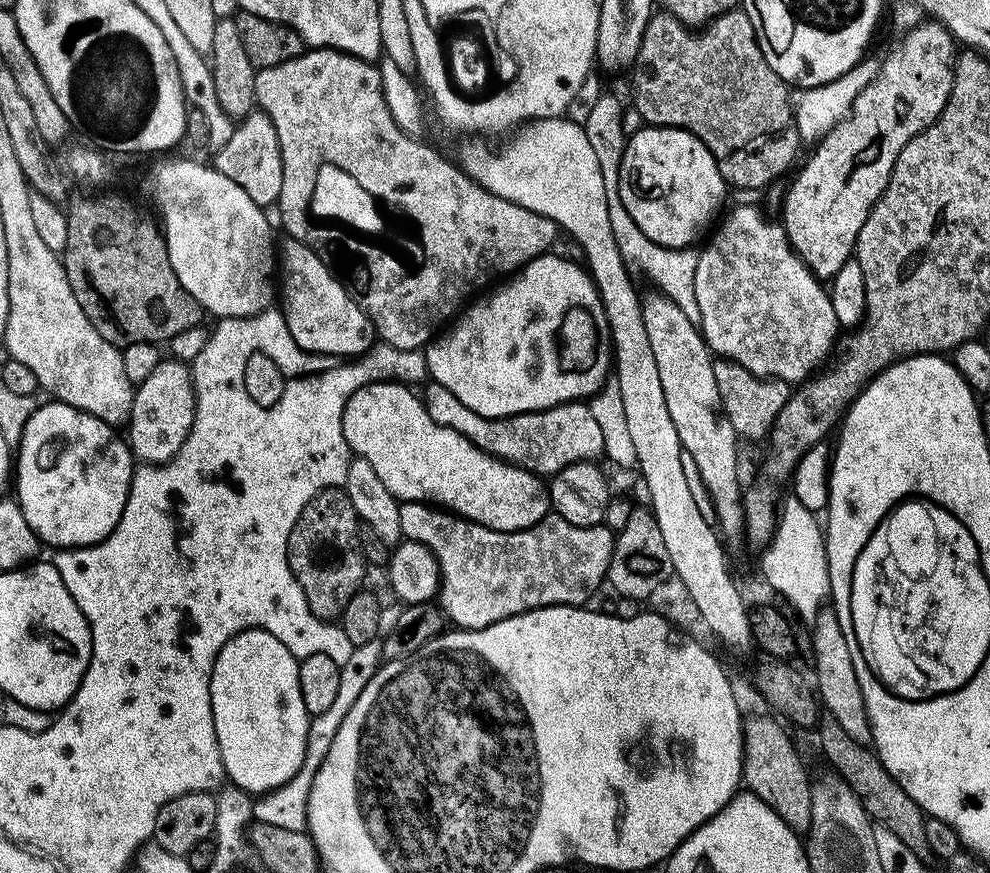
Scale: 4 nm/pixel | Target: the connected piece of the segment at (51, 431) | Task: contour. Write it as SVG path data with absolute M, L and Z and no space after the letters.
M41 403L30 422L26 422L14 460L14 496L41 545L48 547L49 544L52 550L88 548L91 544L100 544L118 526L128 501L134 457L127 443L116 437L117 429L113 425L69 404L48 403L52 404Z

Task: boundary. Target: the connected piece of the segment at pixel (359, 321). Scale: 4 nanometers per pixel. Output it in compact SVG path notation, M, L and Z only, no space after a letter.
M291 238L285 239L285 241L285 244L281 243L278 248L278 272L281 277L284 275L282 311L294 342L298 342L298 346L305 348L307 352L316 353L320 358L359 358L363 356L377 339L376 330L369 322L368 315L357 306L352 295L345 290L336 277L336 273L326 263L325 257L308 244Z

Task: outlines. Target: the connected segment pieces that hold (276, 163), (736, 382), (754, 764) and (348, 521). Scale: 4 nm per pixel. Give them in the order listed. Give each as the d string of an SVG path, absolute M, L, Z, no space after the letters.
M259 110L249 112L233 127L230 142L215 149L214 155L216 169L226 174L230 182L238 182L238 186L242 186L242 190L246 190L246 194L250 194L256 204L269 206L279 201L282 194L282 158L276 131L266 113Z
M713 359L714 378L718 382L718 398L722 398L724 416L730 418L737 437L756 440L759 436L767 437L772 431L772 424L778 418L782 406L792 397L793 385L785 380L773 380L766 376L756 376L746 366L733 360Z
M756 716L744 725L744 774L743 783L747 791L752 792L786 826L790 826L798 834L807 833L812 821L812 790L813 781L808 781L808 772L800 761L800 756L792 746L787 734L780 729L776 720L768 716Z
M326 488L319 492L302 510L298 522L288 539L288 565L302 590L310 610L320 620L335 621L343 612L346 602L361 591L366 561L360 549L361 521L356 515L350 498L340 488Z

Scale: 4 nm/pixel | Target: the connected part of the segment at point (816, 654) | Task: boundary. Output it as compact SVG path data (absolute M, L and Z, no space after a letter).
M824 610L816 617L810 628L810 649L816 663L814 688L823 711L846 730L855 742L871 745L872 727L866 714L866 702L862 698L862 686L858 686L858 674L854 674L854 658L850 658L850 646L842 634L835 611Z

